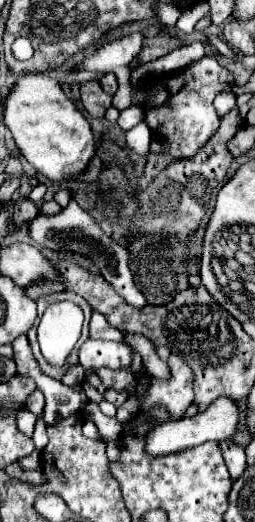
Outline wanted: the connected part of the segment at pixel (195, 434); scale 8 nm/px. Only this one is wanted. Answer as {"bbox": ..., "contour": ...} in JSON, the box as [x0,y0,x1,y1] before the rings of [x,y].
{"bbox":[145,400,239,456],"contour":[[[215,400],[207,412],[195,414],[193,418],[181,418],[175,422],[165,422],[159,426],[153,426],[145,434],[145,454],[149,456],[167,456],[167,454],[177,454],[187,448],[195,448],[207,440],[227,440],[235,434],[237,430],[237,420],[239,420],[239,410],[233,400]]]}

